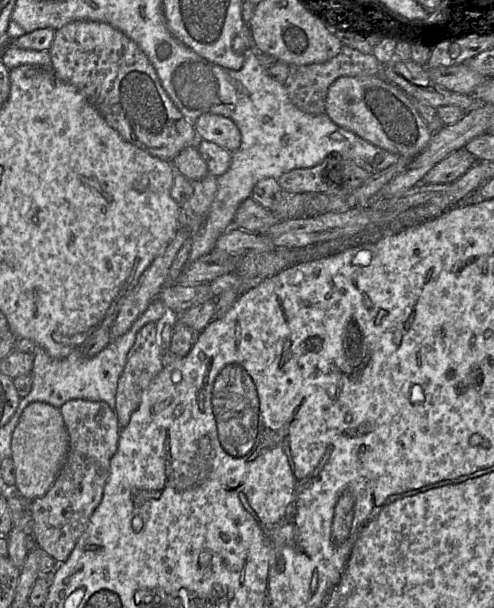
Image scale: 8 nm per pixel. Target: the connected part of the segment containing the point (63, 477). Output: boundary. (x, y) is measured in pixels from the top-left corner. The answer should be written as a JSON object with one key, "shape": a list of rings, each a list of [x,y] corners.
{"shape":[[[73,399],[65,402],[60,411],[69,435],[67,458],[46,494],[30,502],[30,515],[37,546],[54,560],[65,562],[101,502],[121,426],[115,411],[105,402]]]}

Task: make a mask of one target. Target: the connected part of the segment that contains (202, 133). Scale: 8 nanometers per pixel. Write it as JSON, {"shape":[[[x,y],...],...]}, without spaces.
{"shape":[[[203,114],[193,126],[202,140],[213,142],[231,153],[240,147],[240,131],[230,118],[218,114]]]}

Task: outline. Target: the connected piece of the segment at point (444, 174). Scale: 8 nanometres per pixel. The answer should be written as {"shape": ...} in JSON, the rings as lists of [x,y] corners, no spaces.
{"shape":[[[463,147],[436,164],[424,176],[420,184],[452,183],[464,175],[476,162],[477,159]]]}

